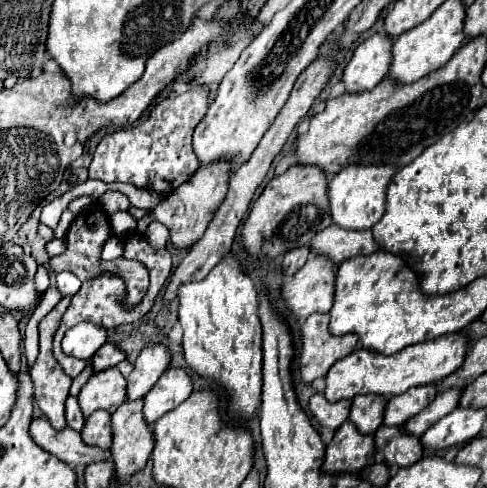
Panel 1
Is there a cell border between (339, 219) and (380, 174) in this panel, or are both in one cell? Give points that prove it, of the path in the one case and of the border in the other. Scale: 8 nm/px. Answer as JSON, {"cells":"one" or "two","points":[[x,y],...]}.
{"cells":"one","points":[[342,218],[359,199],[370,174]]}

